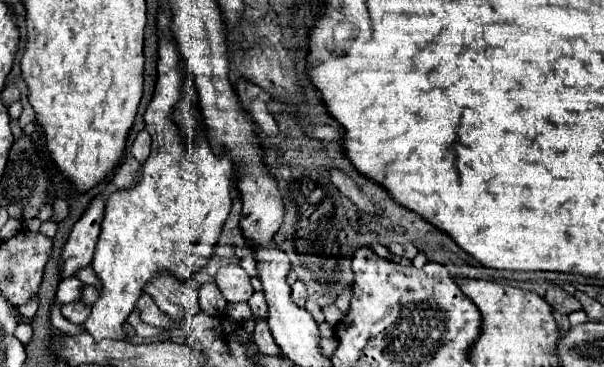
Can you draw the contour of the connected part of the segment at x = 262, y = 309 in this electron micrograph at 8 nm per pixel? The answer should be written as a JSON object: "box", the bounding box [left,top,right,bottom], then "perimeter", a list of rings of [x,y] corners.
{"box":[248,291,268,319],"perimeter":[[[262,291],[254,293],[254,295],[248,299],[248,305],[250,305],[254,317],[262,317],[262,319],[264,319],[264,317],[268,315],[268,305],[266,305],[266,299],[264,299],[264,293],[262,293]]]}

